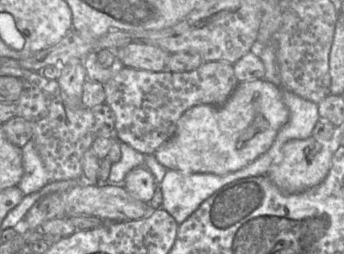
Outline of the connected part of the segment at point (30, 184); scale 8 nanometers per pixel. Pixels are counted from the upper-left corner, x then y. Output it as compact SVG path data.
M28 141L22 148L23 176L17 187L24 195L40 190L50 182L45 166L32 141Z

